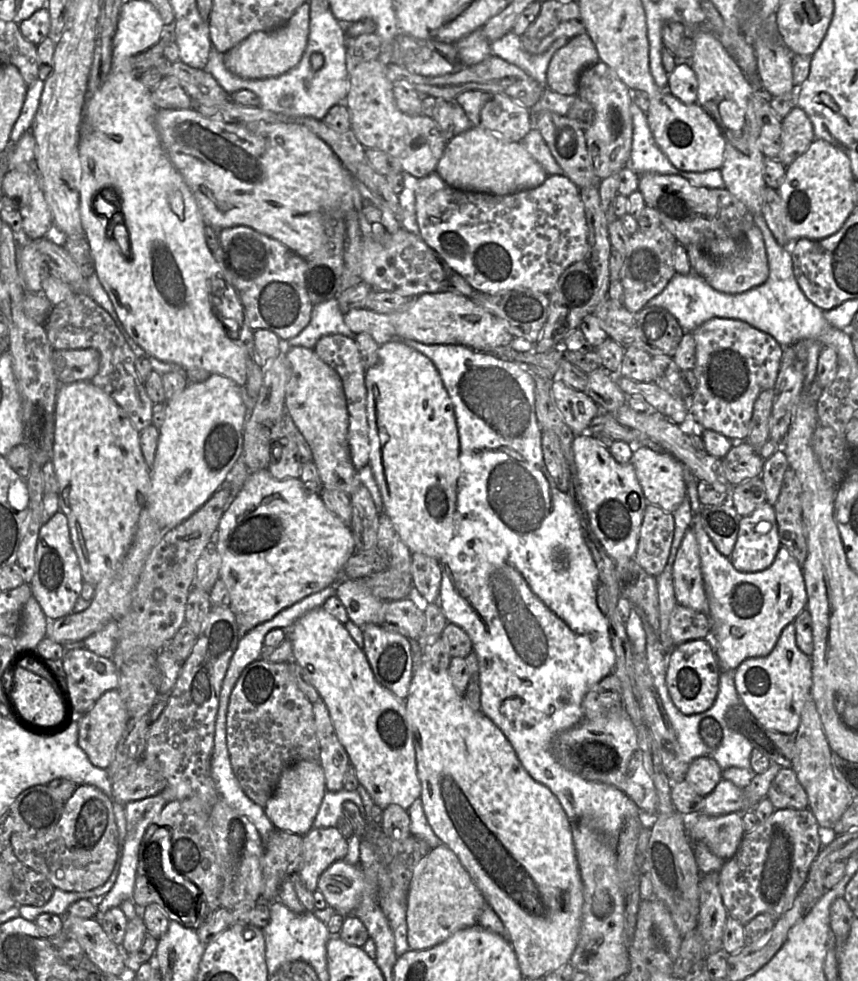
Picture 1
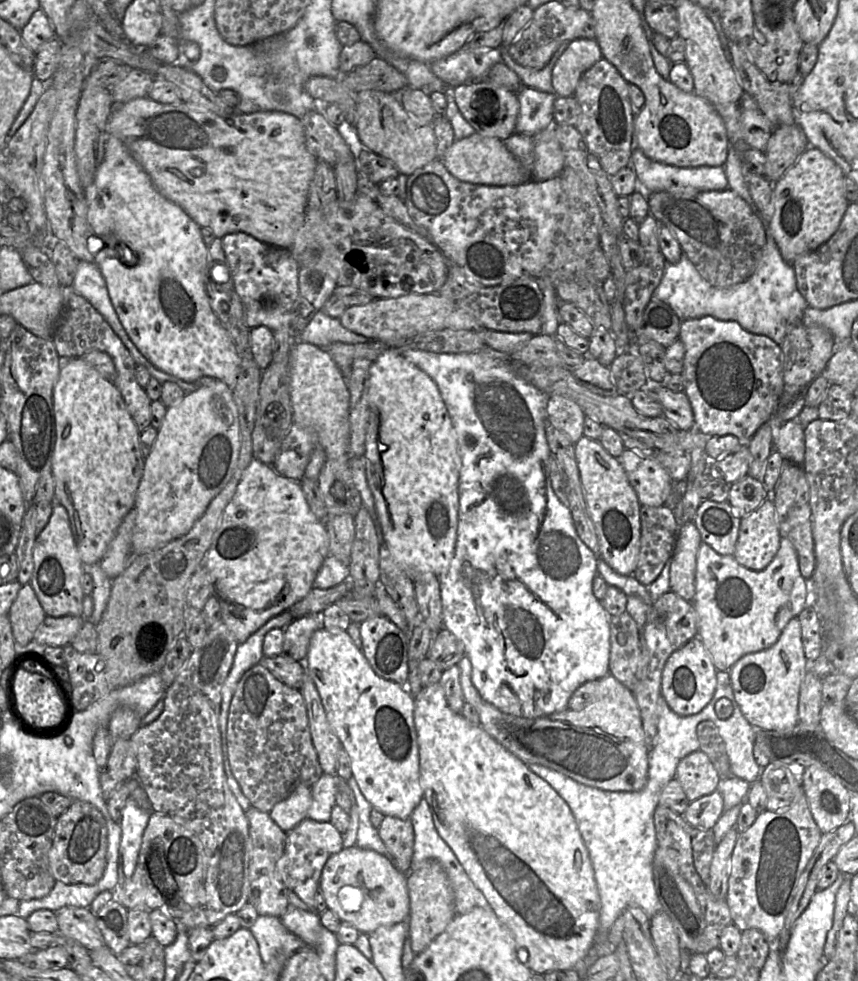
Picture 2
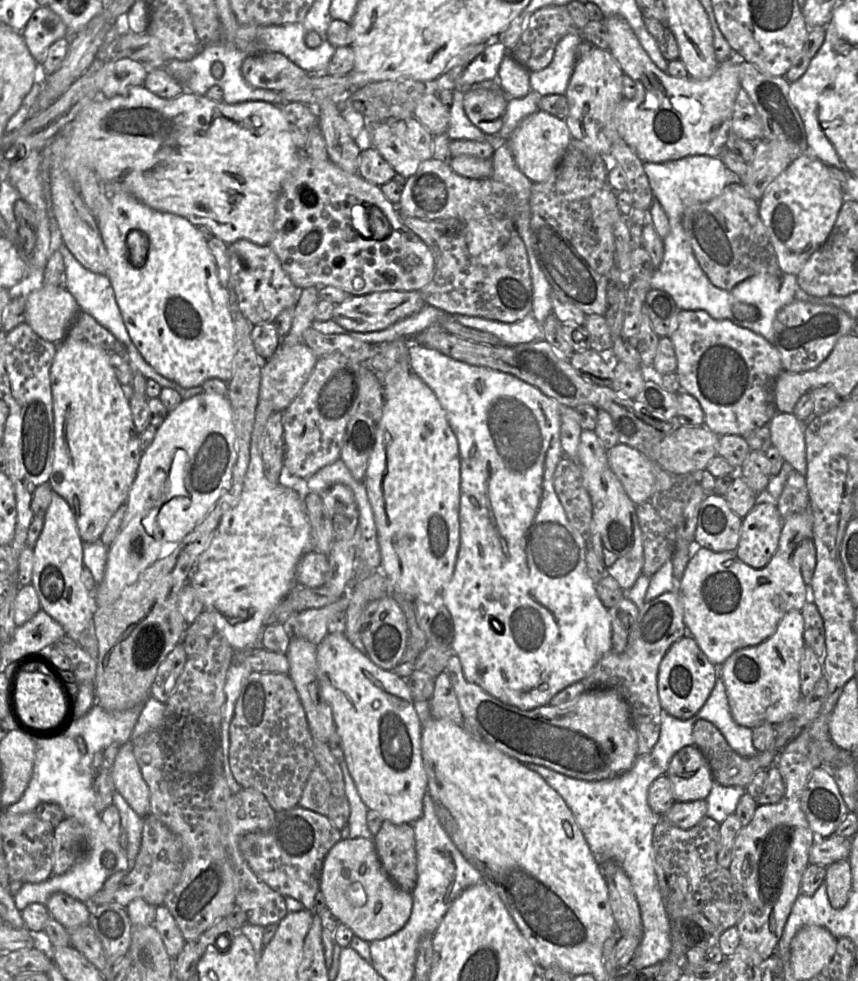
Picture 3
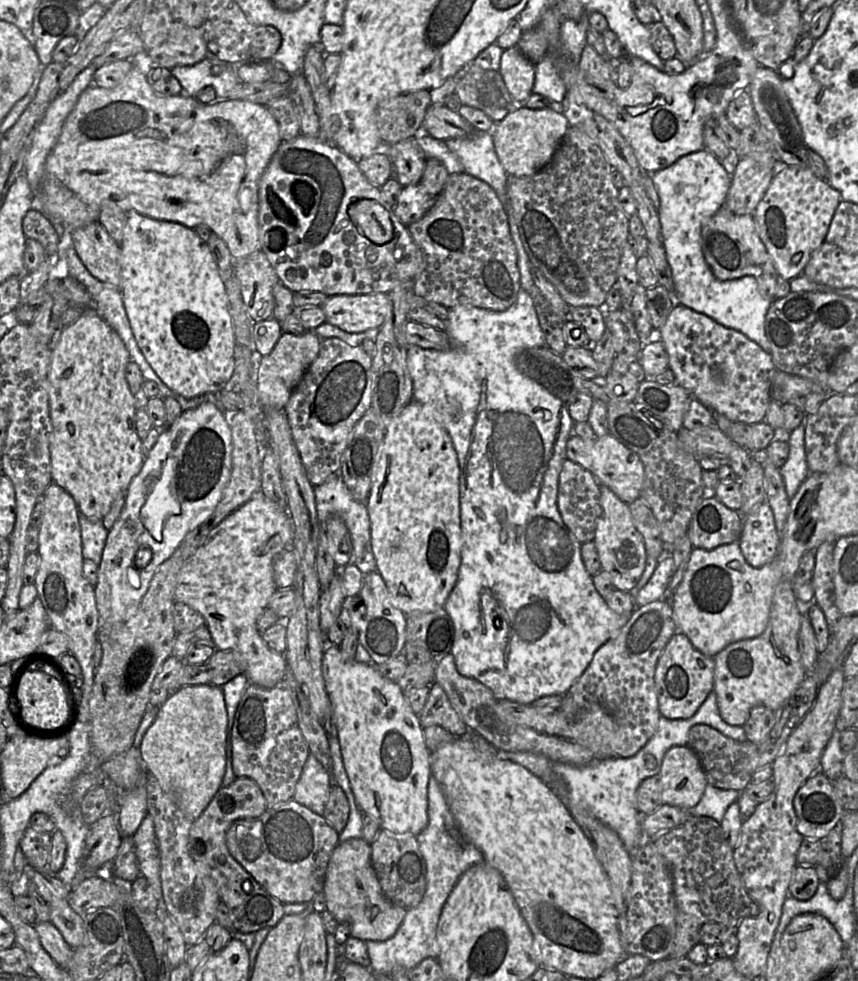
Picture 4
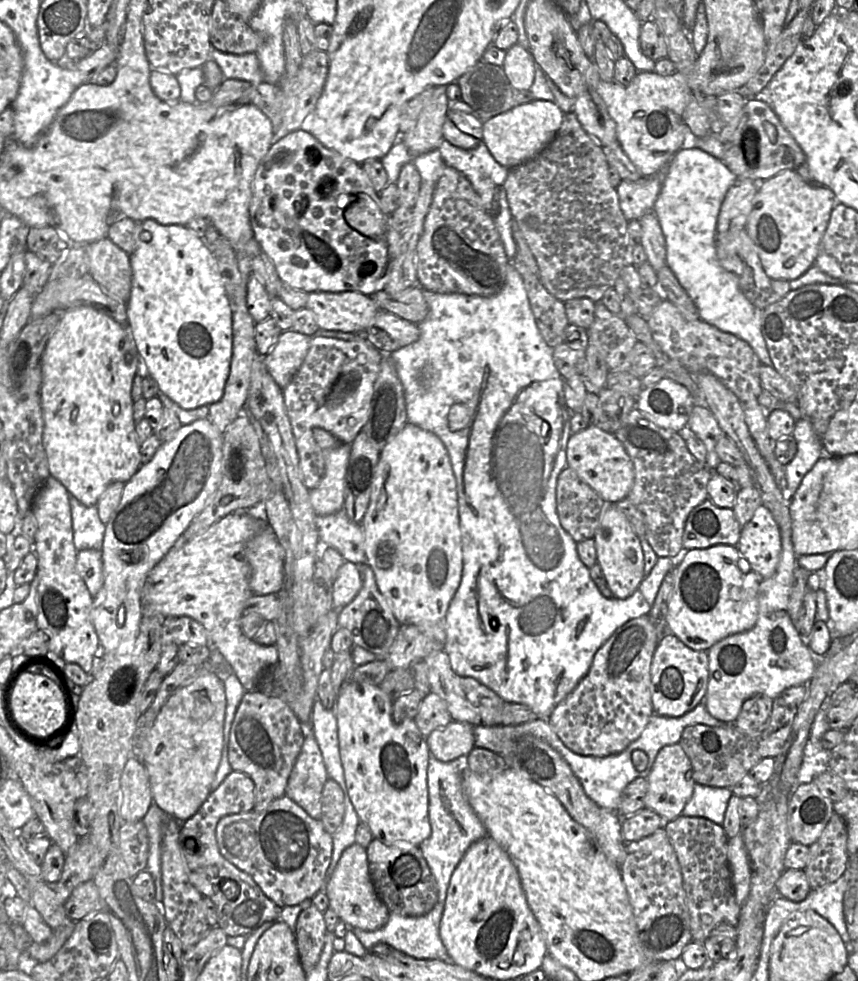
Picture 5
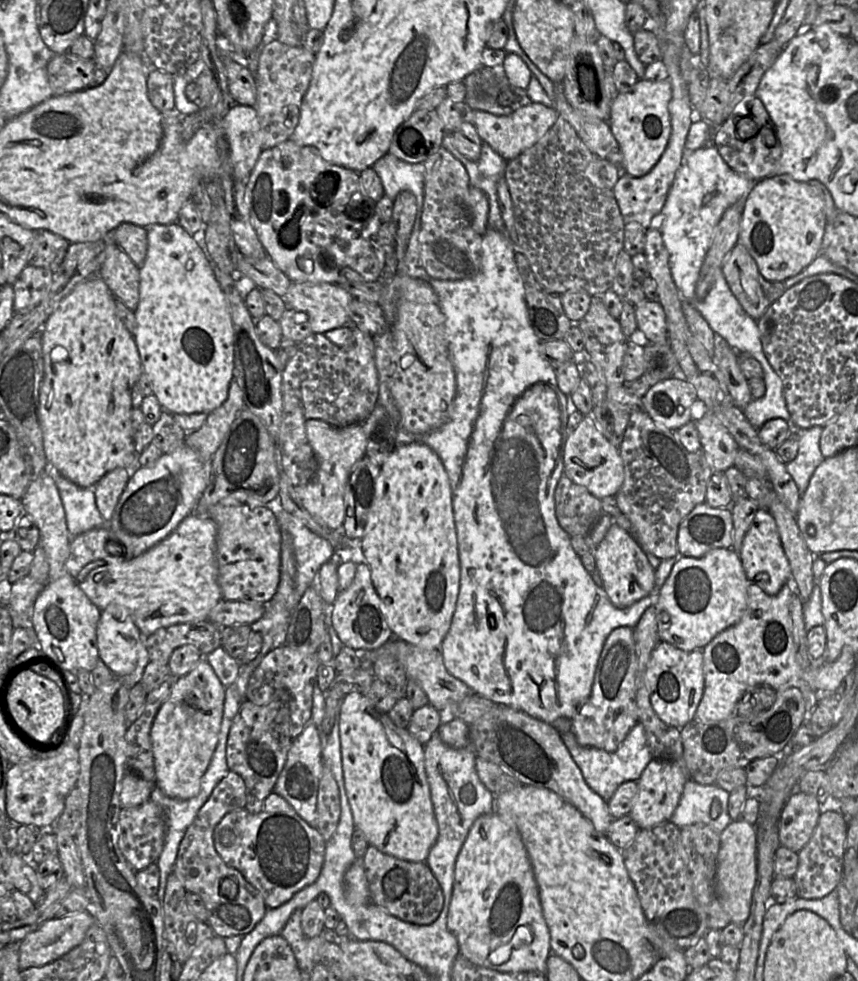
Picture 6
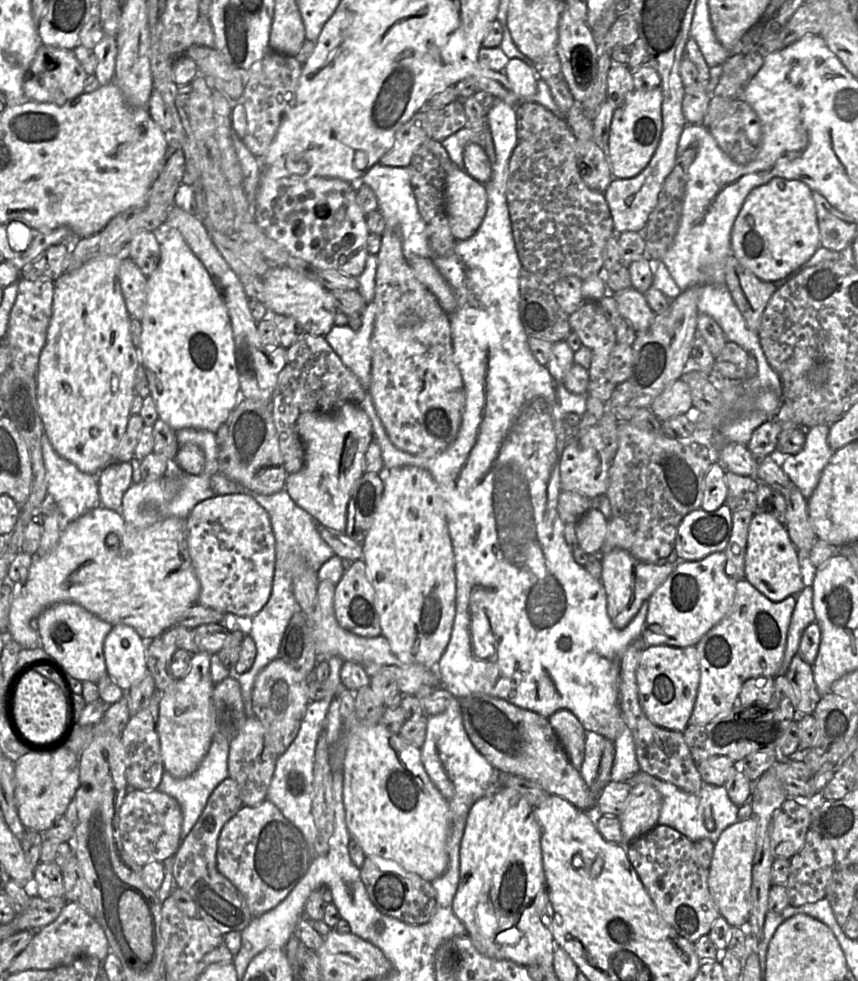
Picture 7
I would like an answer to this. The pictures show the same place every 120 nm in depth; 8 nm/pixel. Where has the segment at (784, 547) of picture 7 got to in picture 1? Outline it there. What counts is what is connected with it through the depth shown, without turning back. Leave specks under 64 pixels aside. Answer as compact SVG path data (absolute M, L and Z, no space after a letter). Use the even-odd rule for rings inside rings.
M765 502L750 515L741 517L730 560L739 572L761 572L773 564L781 546L774 506ZM762 521L768 521L772 526L767 533L758 531Z

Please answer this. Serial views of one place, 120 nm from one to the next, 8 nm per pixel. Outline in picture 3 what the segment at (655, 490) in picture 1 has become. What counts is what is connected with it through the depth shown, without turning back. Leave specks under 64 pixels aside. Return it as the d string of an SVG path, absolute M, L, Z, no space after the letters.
M618 443L607 450L610 469L635 505L649 502L655 492L652 462L638 450Z

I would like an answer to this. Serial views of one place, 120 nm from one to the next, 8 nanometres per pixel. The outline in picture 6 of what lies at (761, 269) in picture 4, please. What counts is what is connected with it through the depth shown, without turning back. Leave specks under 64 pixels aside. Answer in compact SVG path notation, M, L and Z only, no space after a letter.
M740 242L734 246L725 259L722 272L732 293L744 311L756 321L758 321L772 303L779 299L786 291L782 282L768 281L761 275L755 259Z

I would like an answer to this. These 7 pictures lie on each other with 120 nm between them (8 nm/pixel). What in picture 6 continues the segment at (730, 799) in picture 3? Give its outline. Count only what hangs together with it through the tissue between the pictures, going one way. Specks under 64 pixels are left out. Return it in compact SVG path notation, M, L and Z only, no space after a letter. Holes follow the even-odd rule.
M688 779L670 822L679 828L704 823L718 834L721 834L733 821L728 812L729 795L730 793L717 785L702 785ZM715 800L720 802L721 812L716 819L713 819L710 811Z

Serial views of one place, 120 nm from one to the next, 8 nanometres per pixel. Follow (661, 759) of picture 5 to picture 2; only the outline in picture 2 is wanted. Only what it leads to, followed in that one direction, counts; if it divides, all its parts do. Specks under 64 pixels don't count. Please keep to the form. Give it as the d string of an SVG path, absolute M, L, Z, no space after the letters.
M701 750L681 759L676 778L690 802L716 791L721 779L707 754Z

